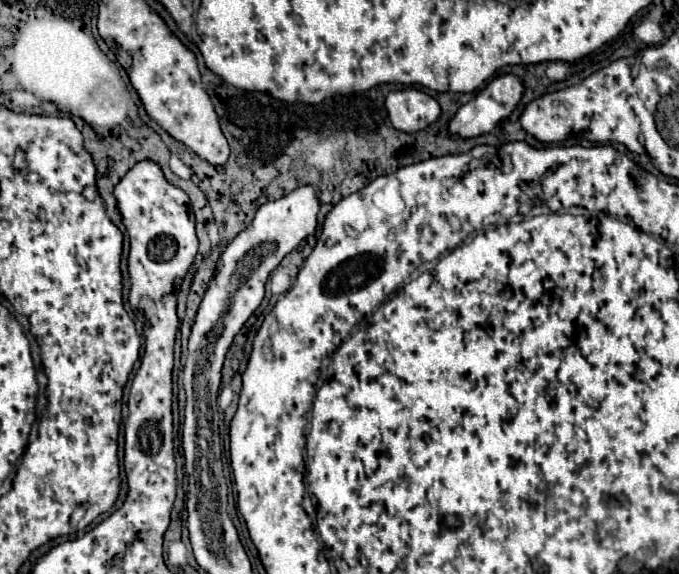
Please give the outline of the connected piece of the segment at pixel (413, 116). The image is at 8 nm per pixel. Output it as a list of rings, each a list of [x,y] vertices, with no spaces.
[[[405,88],[405,90],[391,92],[385,98],[385,106],[389,112],[391,124],[397,130],[407,132],[407,134],[425,130],[441,114],[437,100],[417,88]]]

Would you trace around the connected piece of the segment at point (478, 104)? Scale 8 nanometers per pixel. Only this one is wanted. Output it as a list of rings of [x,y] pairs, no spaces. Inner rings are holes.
[[[513,74],[497,76],[483,90],[479,90],[471,102],[467,102],[465,106],[457,110],[457,116],[453,116],[453,120],[449,122],[449,134],[459,136],[459,138],[475,138],[485,132],[491,132],[501,120],[505,120],[513,112],[513,108],[521,100],[521,94],[523,94],[523,86],[517,76]]]

